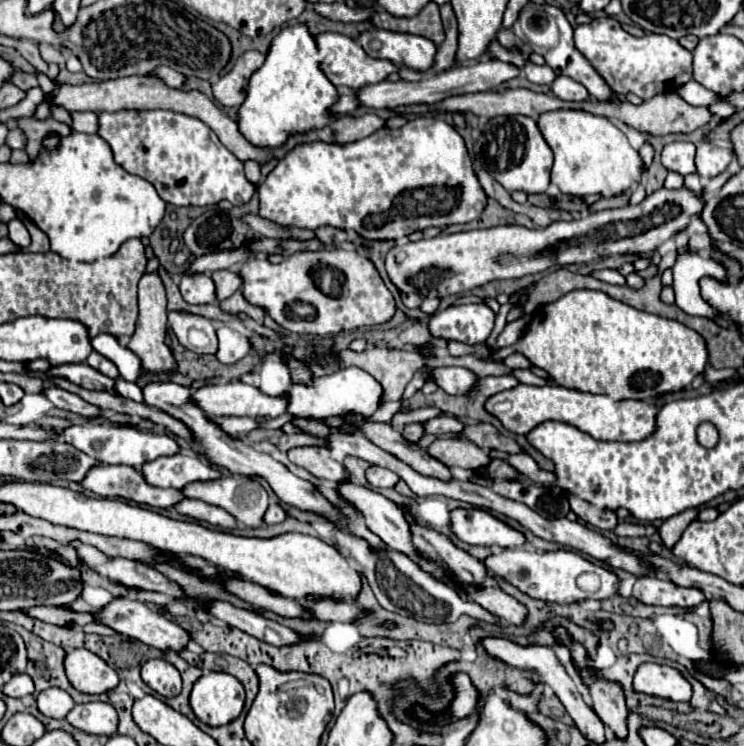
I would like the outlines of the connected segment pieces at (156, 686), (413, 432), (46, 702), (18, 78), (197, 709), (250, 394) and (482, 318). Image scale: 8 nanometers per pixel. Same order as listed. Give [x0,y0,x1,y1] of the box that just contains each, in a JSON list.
[[142,658,182,696],[402,424,424,442],[36,688,74,718],[12,70,38,90],[190,672,244,726],[192,382,286,418],[428,304,494,344]]

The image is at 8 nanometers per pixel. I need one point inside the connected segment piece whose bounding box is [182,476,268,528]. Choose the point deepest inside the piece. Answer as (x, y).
(244, 498)

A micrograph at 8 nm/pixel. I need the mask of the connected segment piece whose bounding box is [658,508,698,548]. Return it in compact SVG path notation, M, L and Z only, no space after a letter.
M690 508L690 510L684 510L682 514L676 514L676 516L662 522L658 532L660 532L660 538L666 544L666 548L672 548L678 542L678 538L686 530L686 526L692 520L696 520L696 514L698 514L698 508Z

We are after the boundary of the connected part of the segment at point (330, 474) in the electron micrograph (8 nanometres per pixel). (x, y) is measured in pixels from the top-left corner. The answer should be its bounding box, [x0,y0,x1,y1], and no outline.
[288,446,346,482]

